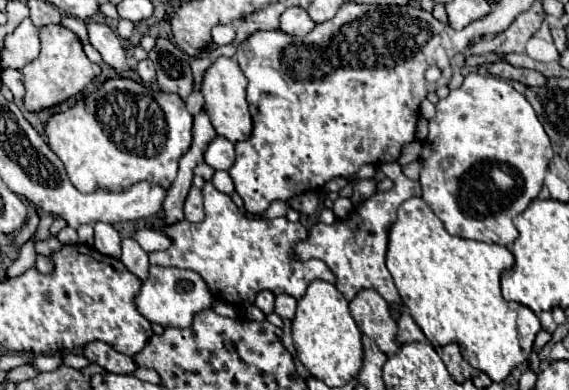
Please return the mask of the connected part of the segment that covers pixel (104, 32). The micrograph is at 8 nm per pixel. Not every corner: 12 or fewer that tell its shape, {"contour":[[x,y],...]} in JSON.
{"contour":[[87,21],[89,43],[117,73],[129,69],[121,39]]}

